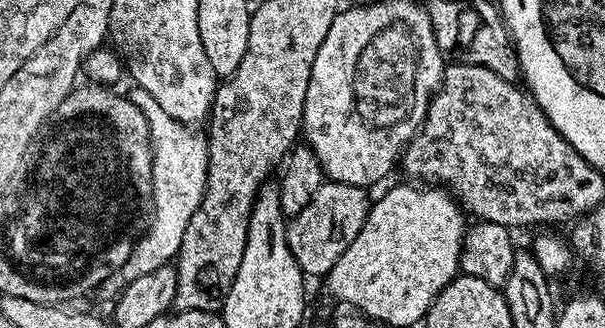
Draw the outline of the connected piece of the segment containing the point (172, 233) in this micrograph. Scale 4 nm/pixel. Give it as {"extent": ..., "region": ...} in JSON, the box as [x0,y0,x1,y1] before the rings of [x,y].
{"extent":[102,88,207,295],"region":[[[136,88],[134,92],[135,94],[130,94],[129,99],[145,115],[151,128],[153,155],[151,192],[153,208],[149,213],[151,226],[148,227],[147,234],[145,229],[142,236],[134,242],[131,252],[127,254],[127,262],[118,266],[117,271],[112,272],[111,277],[102,284],[102,292],[111,293],[110,295],[118,294],[133,279],[149,275],[149,271],[168,264],[178,254],[181,235],[189,219],[193,219],[193,211],[197,211],[197,207],[203,202],[203,192],[207,186],[206,136],[165,115],[165,111],[161,111],[161,103],[157,103],[157,99],[153,99],[153,95],[149,95],[145,90]]]}

